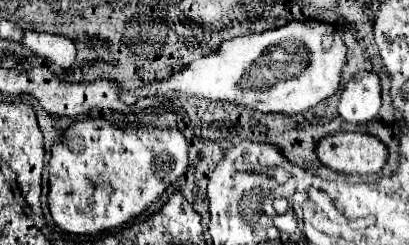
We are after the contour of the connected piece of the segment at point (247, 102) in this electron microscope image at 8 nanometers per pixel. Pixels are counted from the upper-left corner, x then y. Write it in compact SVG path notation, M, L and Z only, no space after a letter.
M318 20L290 22L262 34L224 40L216 52L192 60L182 70L172 72L172 76L120 92L120 102L132 106L152 96L168 98L172 94L186 94L212 102L230 102L262 114L292 116L332 96L338 90L344 64L346 44L332 24Z

